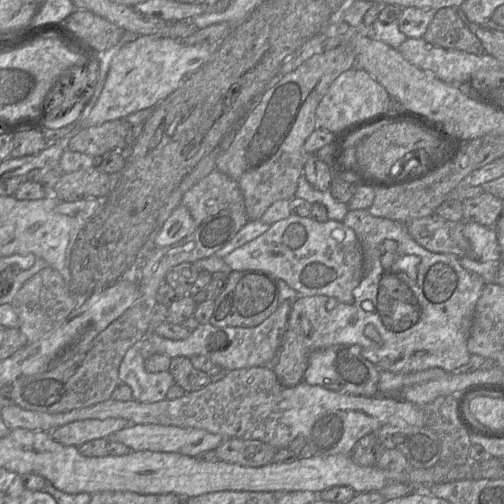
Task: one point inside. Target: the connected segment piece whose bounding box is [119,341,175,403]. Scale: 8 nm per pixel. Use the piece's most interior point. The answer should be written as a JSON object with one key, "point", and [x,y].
{"point":[147,387]}

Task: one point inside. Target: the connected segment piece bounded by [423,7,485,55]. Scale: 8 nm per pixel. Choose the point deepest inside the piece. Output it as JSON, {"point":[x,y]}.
{"point":[447,30]}

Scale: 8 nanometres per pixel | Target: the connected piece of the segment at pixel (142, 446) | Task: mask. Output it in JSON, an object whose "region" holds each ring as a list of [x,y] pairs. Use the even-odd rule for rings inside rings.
{"region":[[[130,424],[106,439],[120,442],[132,451],[171,452],[191,457],[196,457],[208,450],[215,450],[225,440],[222,435],[210,433],[203,429],[158,424]]]}

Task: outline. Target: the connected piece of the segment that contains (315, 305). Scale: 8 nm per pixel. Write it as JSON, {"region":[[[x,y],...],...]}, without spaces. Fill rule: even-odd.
{"region":[[[366,209],[349,210],[343,224],[357,235],[363,250],[363,277],[353,290],[353,303],[348,304],[325,295],[300,296],[292,303],[292,309],[276,356],[273,370],[285,387],[294,387],[304,377],[311,352],[333,345],[356,345],[364,358],[379,370],[409,373],[441,368],[453,372],[468,363],[470,352],[467,341],[473,324],[474,310],[486,285],[483,278],[465,269],[460,257],[451,253],[434,253],[419,245],[408,233],[405,224],[387,218],[376,217]],[[373,324],[381,337],[381,345],[367,338],[364,327]]]}

